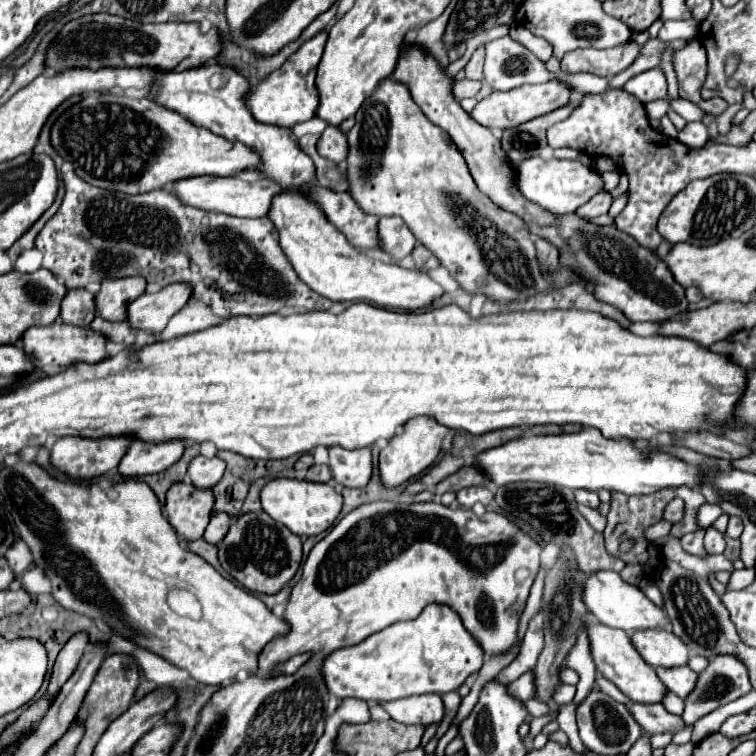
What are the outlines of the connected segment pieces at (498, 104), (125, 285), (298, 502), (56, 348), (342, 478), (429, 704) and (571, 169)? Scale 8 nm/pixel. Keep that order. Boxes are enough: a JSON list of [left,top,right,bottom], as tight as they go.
[[470,80,572,128],[96,278,146,322],[262,478,342,536],[22,322,108,374],[330,446,372,488],[378,694,444,726],[512,156,602,216]]

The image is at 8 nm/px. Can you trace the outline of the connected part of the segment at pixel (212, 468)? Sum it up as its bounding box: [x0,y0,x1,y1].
[188,456,224,488]

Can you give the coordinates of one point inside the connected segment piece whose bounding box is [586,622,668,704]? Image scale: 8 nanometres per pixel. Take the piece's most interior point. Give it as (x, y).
(615, 657)

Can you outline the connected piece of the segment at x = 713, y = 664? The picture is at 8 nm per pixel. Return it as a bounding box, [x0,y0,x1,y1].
[682,656,752,724]

